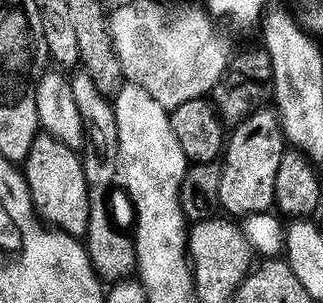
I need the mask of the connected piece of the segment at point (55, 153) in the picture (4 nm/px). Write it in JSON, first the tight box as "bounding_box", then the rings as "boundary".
{"bounding_box":[21,134,89,238],"boundary":[[[40,134],[33,138],[29,154],[21,161],[21,171],[31,191],[35,211],[50,227],[83,238],[89,222],[89,190],[85,182],[85,170],[80,155],[72,148],[57,142],[57,138]]]}

